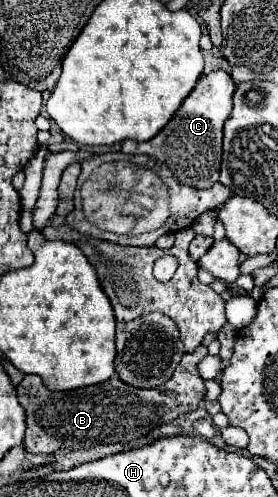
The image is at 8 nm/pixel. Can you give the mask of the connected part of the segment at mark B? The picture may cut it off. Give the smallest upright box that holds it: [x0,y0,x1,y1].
[17,346,207,454]

